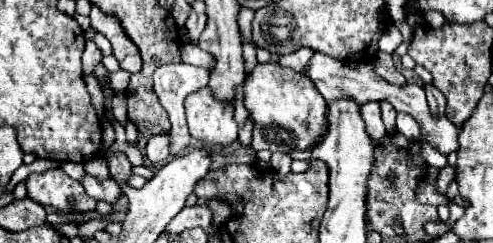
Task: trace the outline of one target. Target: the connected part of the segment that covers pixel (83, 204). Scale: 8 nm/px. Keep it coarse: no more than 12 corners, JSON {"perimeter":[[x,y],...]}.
{"perimeter":[[63,169],[33,173],[29,199],[61,215],[95,211],[97,201]]}

